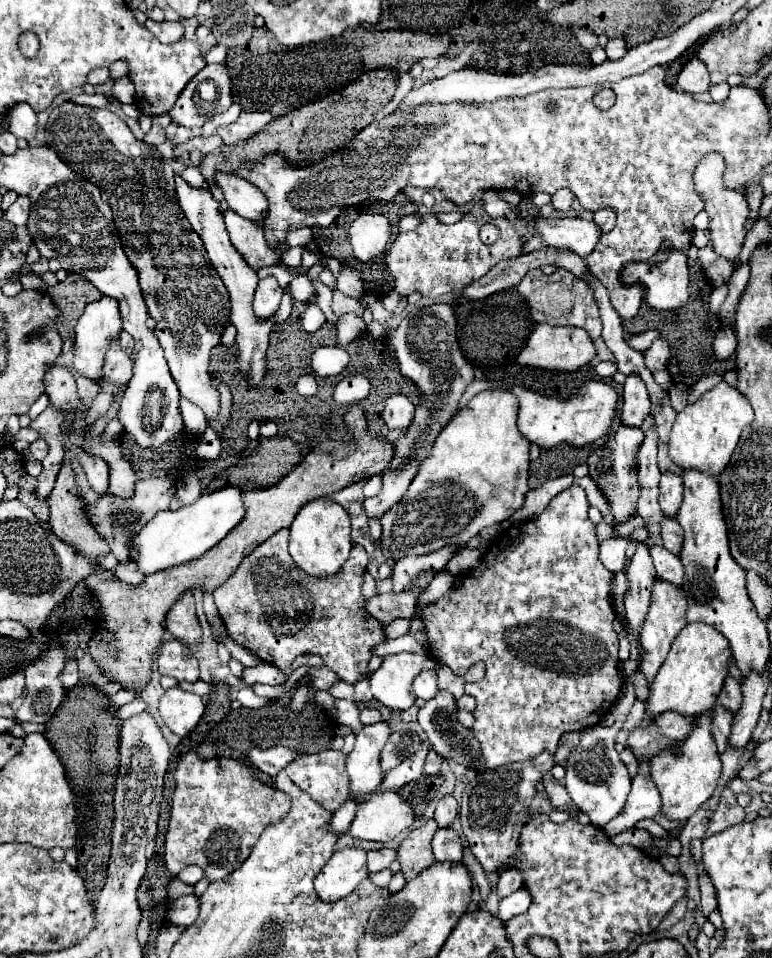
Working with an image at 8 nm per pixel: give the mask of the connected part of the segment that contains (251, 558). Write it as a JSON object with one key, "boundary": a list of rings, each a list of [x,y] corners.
{"boundary":[[[280,530],[274,536],[270,536],[266,542],[262,542],[252,554],[248,554],[238,570],[214,590],[214,602],[218,606],[218,612],[228,628],[228,634],[254,652],[260,660],[274,664],[276,668],[284,670],[284,666],[290,666],[296,656],[310,652],[320,654],[324,664],[330,666],[332,672],[336,672],[344,682],[356,684],[358,680],[368,676],[368,660],[372,656],[372,648],[386,640],[384,632],[380,630],[380,624],[368,616],[364,608],[364,596],[360,592],[362,588],[362,576],[368,564],[366,550],[360,544],[352,546],[350,558],[340,568],[340,572],[328,576],[328,578],[312,578],[296,568],[294,560],[288,554],[288,530]]]}

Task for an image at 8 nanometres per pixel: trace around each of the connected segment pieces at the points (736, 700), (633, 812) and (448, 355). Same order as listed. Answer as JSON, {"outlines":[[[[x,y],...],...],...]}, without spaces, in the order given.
{"outlines":[[[[728,674],[726,682],[724,682],[724,688],[722,688],[722,692],[720,692],[720,696],[718,696],[716,704],[718,704],[718,706],[722,706],[722,708],[726,708],[726,710],[730,710],[732,714],[734,714],[734,712],[738,712],[738,704],[742,704],[740,682],[738,682],[738,680],[734,680],[730,674]]],[[[638,774],[632,780],[632,792],[628,796],[624,810],[604,826],[604,832],[608,836],[616,836],[622,830],[634,828],[638,820],[654,818],[660,812],[662,800],[658,796],[658,788],[654,788],[654,782],[648,774]]],[[[432,304],[410,310],[402,318],[398,328],[394,328],[388,334],[388,340],[396,350],[400,372],[406,378],[410,378],[422,392],[422,400],[416,406],[416,414],[410,428],[398,440],[392,442],[394,458],[390,460],[388,470],[400,470],[408,466],[412,460],[418,466],[426,462],[434,446],[434,440],[450,422],[450,418],[458,412],[458,402],[466,386],[474,380],[474,368],[466,362],[458,348],[456,318],[450,304]]]]}

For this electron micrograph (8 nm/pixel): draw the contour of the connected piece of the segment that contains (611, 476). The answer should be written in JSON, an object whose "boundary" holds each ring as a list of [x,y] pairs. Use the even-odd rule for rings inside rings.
{"boundary":[[[620,424],[618,430],[614,434],[610,434],[606,438],[606,442],[602,446],[598,446],[594,450],[594,454],[588,458],[590,476],[596,480],[598,488],[602,488],[602,492],[610,500],[610,508],[612,508],[612,514],[616,516],[618,524],[622,520],[626,522],[626,518],[636,514],[636,500],[638,500],[640,484],[638,484],[638,478],[632,468],[634,468],[634,454],[638,452],[638,444],[642,444],[642,440],[644,440],[642,430]]]}

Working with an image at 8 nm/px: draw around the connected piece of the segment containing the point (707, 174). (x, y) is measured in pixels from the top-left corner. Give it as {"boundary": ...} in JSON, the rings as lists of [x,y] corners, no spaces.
{"boundary":[[[708,154],[706,158],[700,160],[696,172],[694,172],[694,184],[696,192],[706,200],[706,212],[710,214],[710,234],[712,234],[712,246],[720,256],[730,258],[734,264],[738,262],[740,248],[744,242],[744,220],[750,212],[746,196],[742,192],[724,188],[722,184],[722,174],[725,170],[725,162],[718,154]]]}

